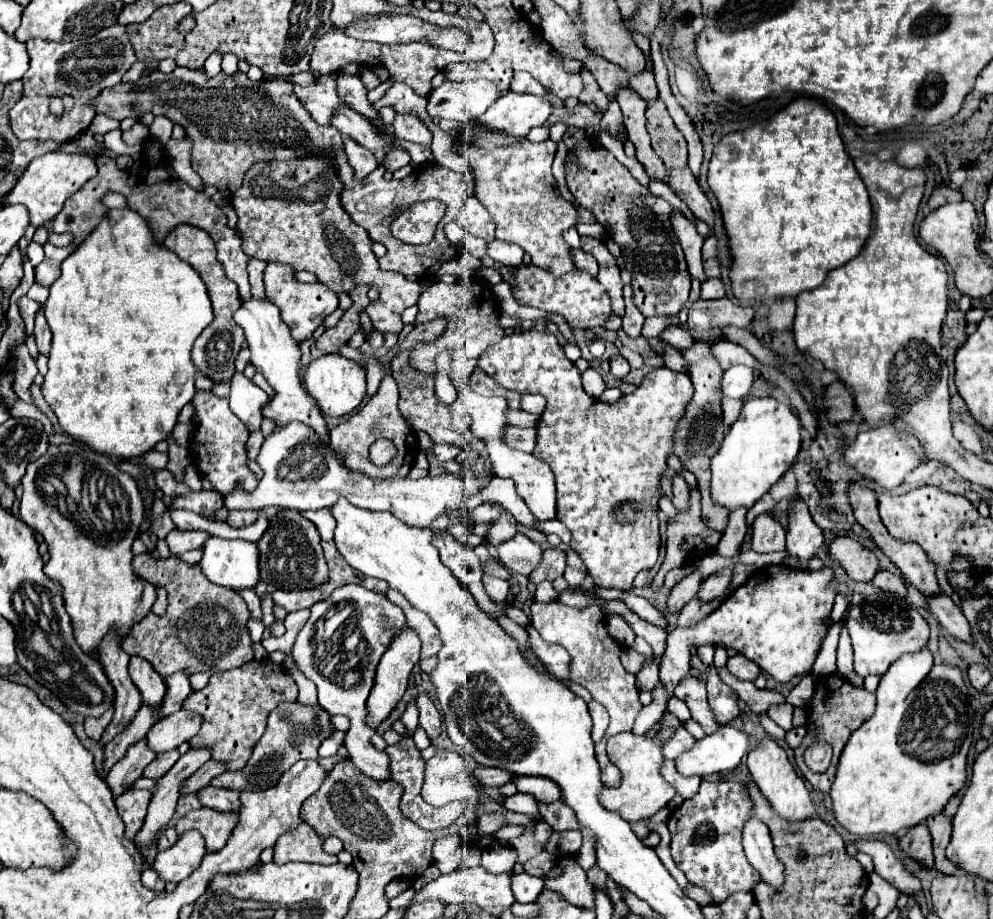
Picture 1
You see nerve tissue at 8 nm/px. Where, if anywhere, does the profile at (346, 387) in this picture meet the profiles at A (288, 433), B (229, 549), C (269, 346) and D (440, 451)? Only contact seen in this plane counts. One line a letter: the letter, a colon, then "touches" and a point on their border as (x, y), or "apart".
A: apart
B: apart
C: touches (311, 396)
D: apart

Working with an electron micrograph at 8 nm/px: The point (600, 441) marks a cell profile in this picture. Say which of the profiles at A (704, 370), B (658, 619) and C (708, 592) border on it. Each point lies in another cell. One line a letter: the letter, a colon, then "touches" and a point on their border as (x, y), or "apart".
A: touches (685, 410)
B: touches (614, 588)
C: apart

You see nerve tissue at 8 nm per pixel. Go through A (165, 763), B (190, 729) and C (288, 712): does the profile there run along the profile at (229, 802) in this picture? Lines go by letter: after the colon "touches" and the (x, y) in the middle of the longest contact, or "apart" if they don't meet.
A: apart
B: apart
C: touches (224, 788)

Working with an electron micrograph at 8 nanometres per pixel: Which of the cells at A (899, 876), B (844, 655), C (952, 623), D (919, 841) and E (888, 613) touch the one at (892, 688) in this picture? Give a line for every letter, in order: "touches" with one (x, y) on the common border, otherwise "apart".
A: touches (869, 837)
B: apart
C: apart
D: touches (912, 826)
E: touches (899, 658)

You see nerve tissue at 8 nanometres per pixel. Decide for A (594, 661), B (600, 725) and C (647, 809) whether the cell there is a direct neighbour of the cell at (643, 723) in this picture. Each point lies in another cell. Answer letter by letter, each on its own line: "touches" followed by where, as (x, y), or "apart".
A: touches (635, 719)
B: apart
C: touches (636, 734)

